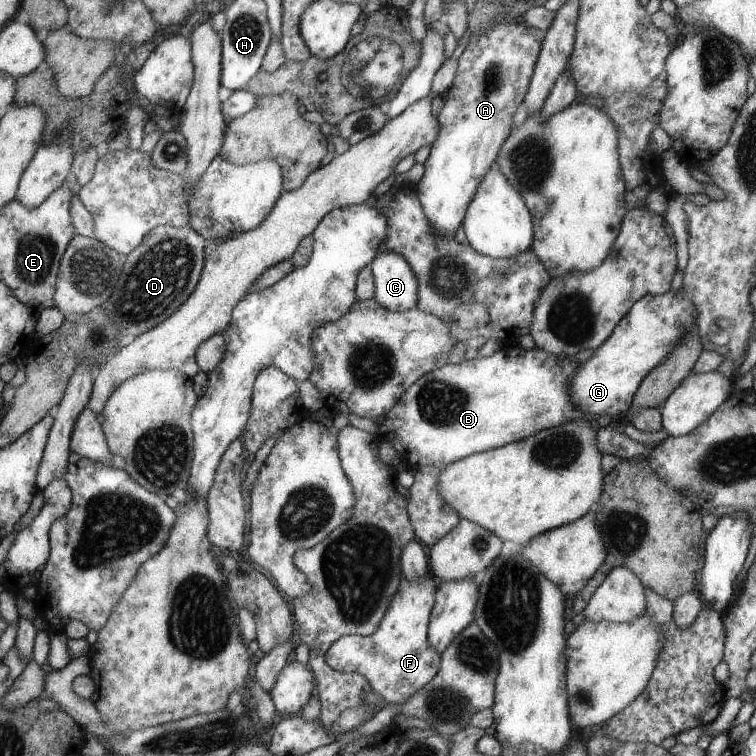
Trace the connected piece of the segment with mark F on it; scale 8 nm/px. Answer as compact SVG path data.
M428 574L418 583L404 584L399 589L390 603L389 610L381 622L381 626L372 636L341 636L338 642L333 642L332 646L326 651L326 663L335 671L341 673L360 673L369 682L370 690L377 692L386 700L385 705L391 702L404 702L410 696L416 694L420 689L424 689L440 670L441 654L428 644L427 632L431 610L435 603L435 590L438 580L432 574Z

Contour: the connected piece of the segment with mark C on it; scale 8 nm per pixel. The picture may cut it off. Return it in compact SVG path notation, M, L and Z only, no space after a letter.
M379 252L370 266L375 284L374 299L389 311L401 313L416 308L419 282L402 255Z

